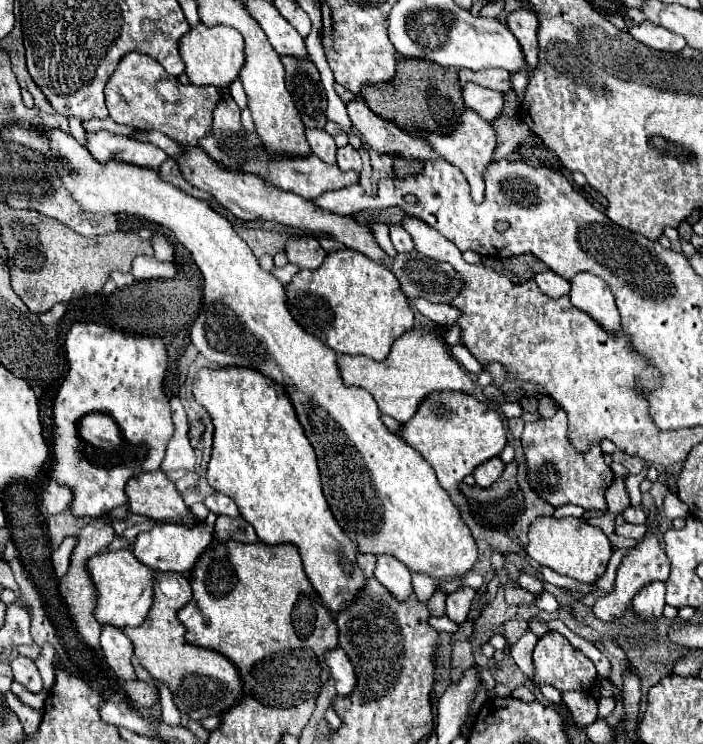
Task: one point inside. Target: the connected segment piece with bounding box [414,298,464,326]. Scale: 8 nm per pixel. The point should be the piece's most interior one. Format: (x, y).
(449, 315)

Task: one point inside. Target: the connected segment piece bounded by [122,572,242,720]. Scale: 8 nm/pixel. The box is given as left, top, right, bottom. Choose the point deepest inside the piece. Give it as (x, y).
(204, 683)

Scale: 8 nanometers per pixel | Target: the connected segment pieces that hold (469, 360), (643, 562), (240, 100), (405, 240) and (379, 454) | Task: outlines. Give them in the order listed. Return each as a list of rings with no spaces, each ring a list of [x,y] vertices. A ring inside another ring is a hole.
[[[461,344],[454,345],[452,347],[452,355],[467,371],[475,375],[481,372],[482,365],[465,346]]]
[[[646,534],[644,540],[640,540],[638,546],[632,548],[632,552],[622,560],[622,564],[620,564],[620,568],[616,572],[616,586],[614,586],[614,590],[608,596],[604,596],[604,598],[598,598],[596,604],[592,606],[594,616],[600,618],[602,622],[618,620],[642,586],[646,586],[648,582],[654,582],[654,580],[666,582],[668,574],[670,574],[670,560],[668,560],[668,556],[660,548],[658,538],[654,534]]]
[[[234,80],[234,82],[230,84],[230,94],[232,94],[234,102],[236,102],[240,108],[246,108],[246,94],[244,94],[244,90],[242,90],[240,80]]]
[[[390,226],[390,240],[398,252],[410,252],[414,250],[410,234],[402,226]]]
[[[32,126],[32,128],[42,132],[42,136],[46,136],[50,144],[52,156],[42,156],[42,160],[54,166],[58,178],[62,180],[62,186],[70,192],[70,196],[80,204],[82,210],[94,214],[128,214],[128,216],[146,218],[150,222],[156,222],[172,230],[178,242],[186,250],[190,250],[194,262],[198,264],[204,276],[202,310],[190,330],[192,344],[210,362],[216,362],[220,366],[254,368],[288,388],[290,400],[298,412],[298,420],[304,426],[306,436],[318,456],[318,468],[322,474],[322,488],[324,488],[326,502],[336,522],[346,532],[346,536],[354,540],[362,552],[370,552],[376,556],[390,554],[398,558],[408,570],[424,572],[438,580],[450,580],[454,576],[466,574],[476,562],[478,550],[470,536],[468,526],[460,518],[458,508],[454,506],[450,496],[446,496],[446,490],[438,484],[430,464],[426,464],[426,460],[422,460],[422,456],[418,456],[418,452],[410,448],[410,444],[406,444],[400,436],[394,436],[384,426],[380,408],[376,400],[370,396],[370,392],[358,386],[344,384],[338,370],[336,352],[326,348],[322,340],[306,334],[304,328],[296,324],[286,304],[284,286],[270,272],[264,272],[260,268],[256,256],[252,254],[248,244],[236,234],[232,224],[222,214],[212,210],[208,202],[202,202],[198,198],[194,200],[194,196],[162,180],[158,170],[140,168],[118,160],[98,162],[88,152],[88,148],[84,148],[72,134],[66,134],[62,130],[52,130],[46,126]],[[346,452],[354,452],[356,456],[360,456],[358,462],[348,460]],[[336,456],[338,458],[342,456],[344,462],[342,468],[334,472],[328,464],[328,458],[336,458]]]

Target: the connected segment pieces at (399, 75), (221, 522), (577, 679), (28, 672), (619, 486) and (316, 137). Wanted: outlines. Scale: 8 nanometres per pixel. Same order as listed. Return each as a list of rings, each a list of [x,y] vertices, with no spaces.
[[[402,58],[396,64],[394,78],[384,84],[362,86],[362,98],[378,116],[396,122],[414,134],[414,128],[426,128],[432,132],[450,132],[458,122],[458,112],[464,108],[462,88],[458,86],[458,70],[442,68],[422,58]]]
[[[218,516],[216,528],[214,528],[214,538],[216,538],[216,542],[226,542],[226,540],[258,542],[254,528],[242,516],[238,516],[238,518]]]
[[[548,632],[544,634],[536,648],[534,648],[534,676],[532,676],[532,684],[536,690],[540,690],[542,684],[550,684],[560,692],[582,692],[582,694],[592,694],[592,688],[596,684],[596,668],[592,664],[590,658],[586,658],[580,650],[576,650],[562,634],[556,632]]]
[[[16,656],[12,662],[12,674],[14,674],[14,680],[18,684],[22,684],[26,690],[30,692],[40,692],[42,690],[42,680],[40,680],[40,674],[38,674],[38,668],[34,664],[34,660],[26,658],[26,656]]]
[[[616,478],[612,482],[612,486],[606,490],[606,500],[608,500],[608,512],[612,514],[622,514],[630,506],[630,500],[624,488],[624,478]]]
[[[310,128],[306,130],[306,140],[312,148],[312,154],[316,154],[320,160],[328,164],[336,164],[336,144],[334,138],[320,128]]]

